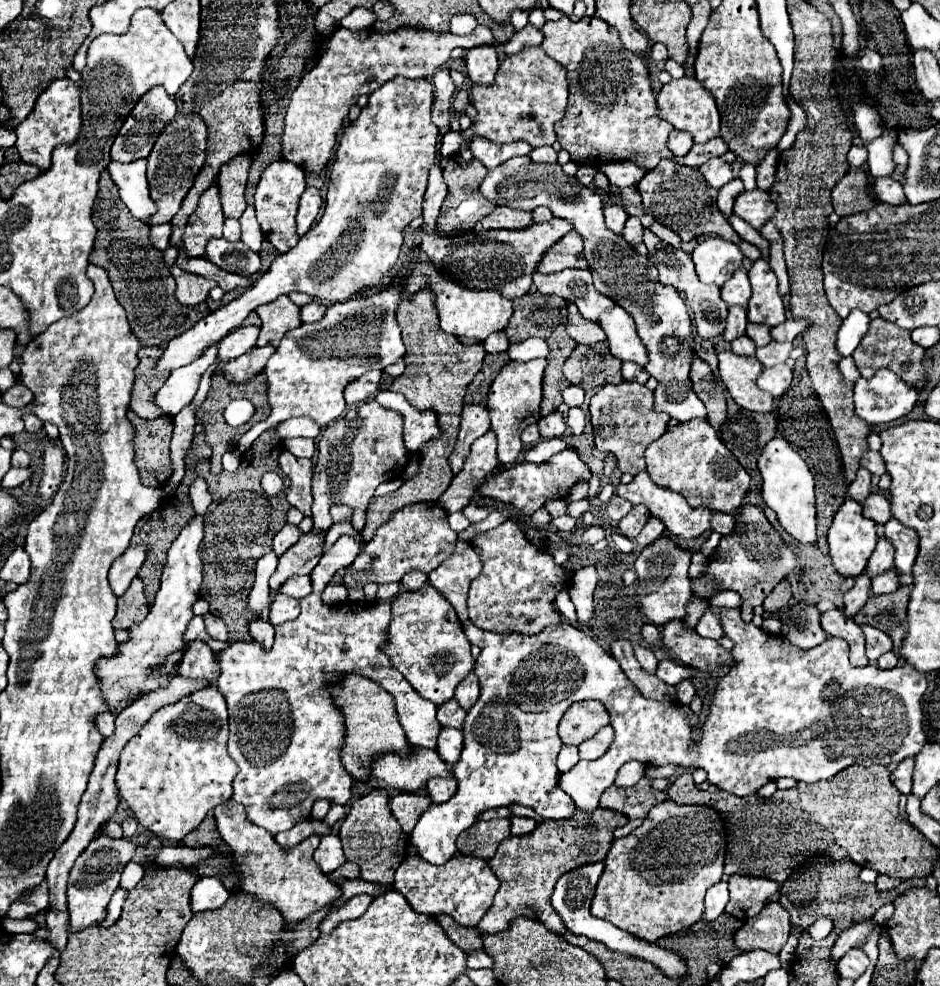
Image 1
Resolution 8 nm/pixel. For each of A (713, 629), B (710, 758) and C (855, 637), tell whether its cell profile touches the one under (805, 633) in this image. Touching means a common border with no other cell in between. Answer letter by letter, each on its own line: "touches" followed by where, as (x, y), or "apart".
A: apart
B: touches (797, 645)
C: touches (821, 626)

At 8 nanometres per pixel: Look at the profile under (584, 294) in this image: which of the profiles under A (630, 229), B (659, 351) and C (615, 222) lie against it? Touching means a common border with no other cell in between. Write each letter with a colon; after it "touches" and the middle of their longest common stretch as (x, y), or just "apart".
A: apart
B: touches (625, 311)
C: apart

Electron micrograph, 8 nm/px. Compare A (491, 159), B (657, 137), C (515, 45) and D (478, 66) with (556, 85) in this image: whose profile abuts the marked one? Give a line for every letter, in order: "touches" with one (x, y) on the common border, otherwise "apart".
A: touches (500, 143)
B: touches (567, 87)
C: touches (522, 49)
D: touches (492, 81)

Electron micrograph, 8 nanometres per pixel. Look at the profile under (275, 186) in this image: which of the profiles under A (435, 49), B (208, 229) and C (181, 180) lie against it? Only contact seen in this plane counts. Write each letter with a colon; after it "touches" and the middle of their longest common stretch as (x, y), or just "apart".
A: touches (294, 163)
B: apart
C: apart

